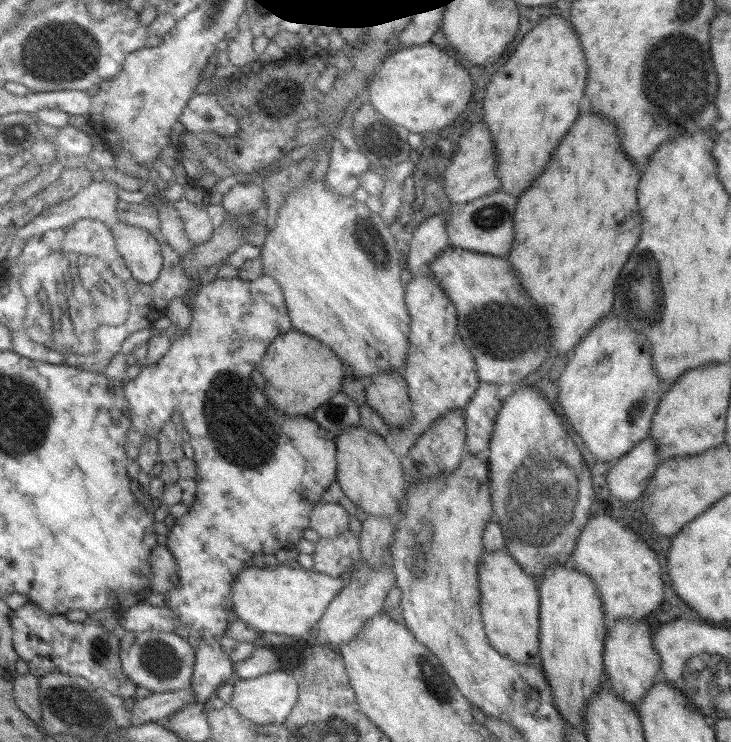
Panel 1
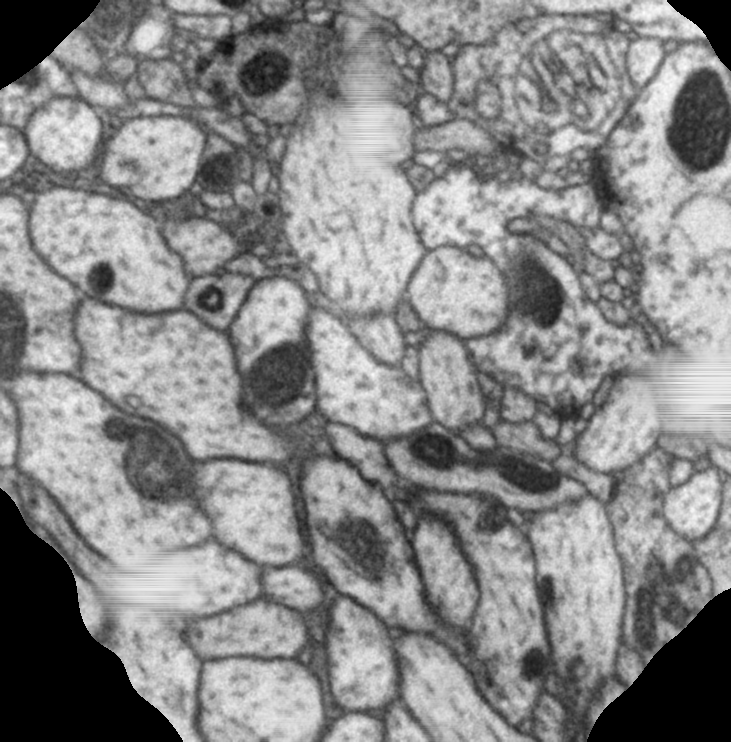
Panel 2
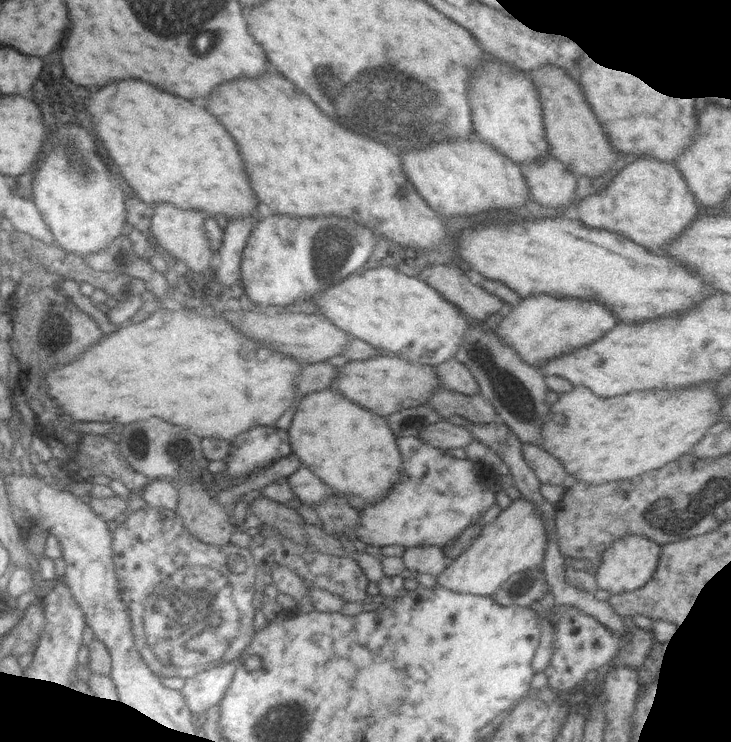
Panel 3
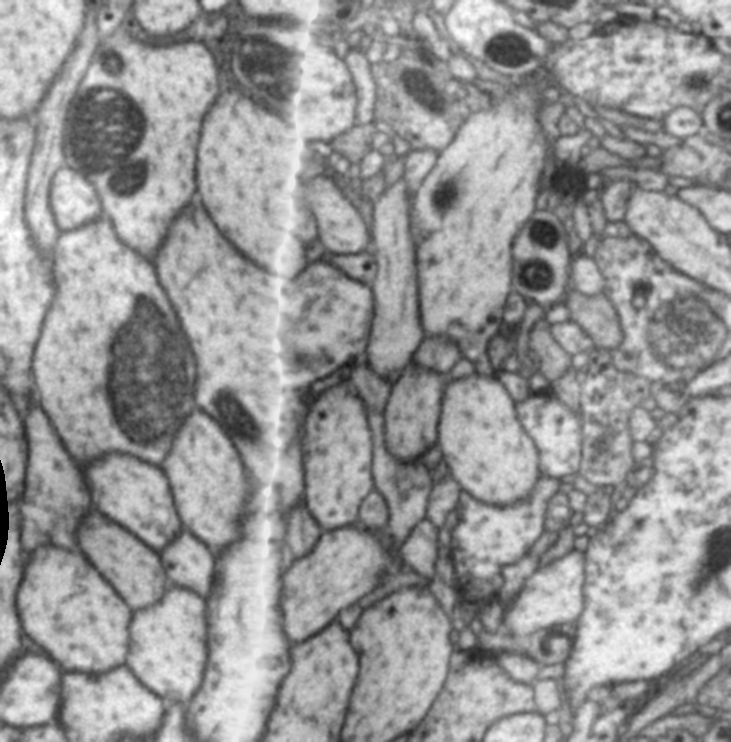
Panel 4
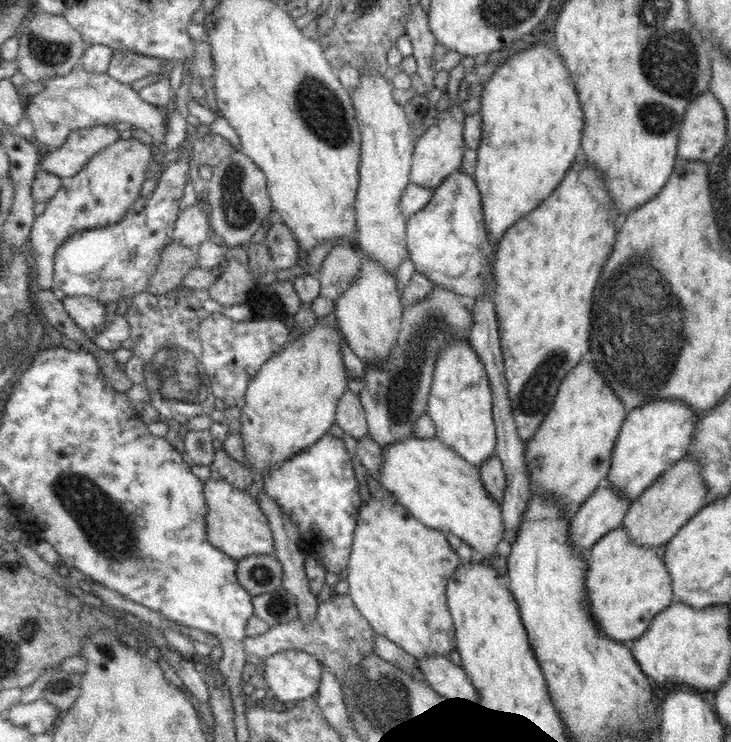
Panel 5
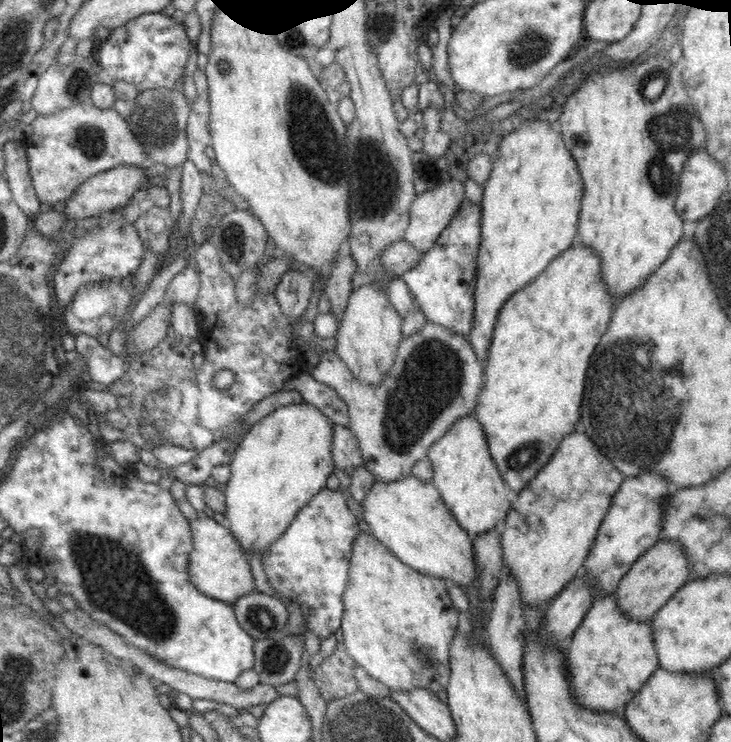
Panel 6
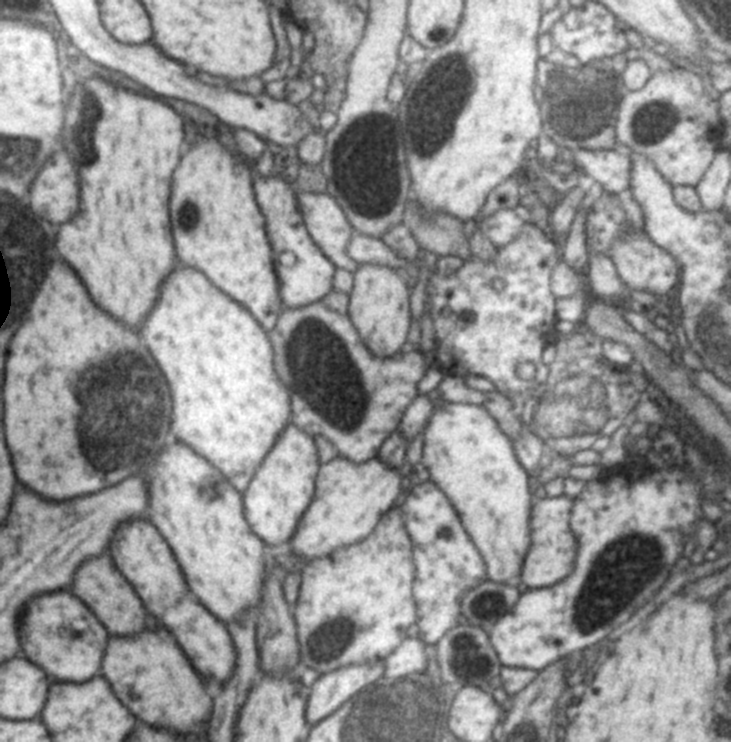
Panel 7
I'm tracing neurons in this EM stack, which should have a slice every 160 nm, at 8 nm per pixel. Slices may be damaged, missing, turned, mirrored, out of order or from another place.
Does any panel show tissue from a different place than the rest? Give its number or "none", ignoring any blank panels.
none

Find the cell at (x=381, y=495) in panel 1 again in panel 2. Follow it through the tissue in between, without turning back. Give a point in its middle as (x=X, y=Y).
(x=447, y=376)

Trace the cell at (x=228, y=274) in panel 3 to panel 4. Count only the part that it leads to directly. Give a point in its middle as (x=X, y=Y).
(x=361, y=266)

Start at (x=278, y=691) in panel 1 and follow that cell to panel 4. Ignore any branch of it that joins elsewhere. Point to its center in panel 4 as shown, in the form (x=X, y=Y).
(x=514, y=740)

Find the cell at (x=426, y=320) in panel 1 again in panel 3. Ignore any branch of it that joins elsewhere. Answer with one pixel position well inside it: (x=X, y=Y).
(x=398, y=313)

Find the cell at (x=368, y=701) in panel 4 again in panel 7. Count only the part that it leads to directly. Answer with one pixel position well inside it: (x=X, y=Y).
(x=354, y=607)

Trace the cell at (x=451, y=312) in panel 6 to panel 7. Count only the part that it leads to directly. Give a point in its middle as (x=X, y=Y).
(x=311, y=279)

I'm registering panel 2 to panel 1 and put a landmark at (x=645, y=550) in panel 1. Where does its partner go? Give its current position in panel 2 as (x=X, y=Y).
(x=306, y=649)

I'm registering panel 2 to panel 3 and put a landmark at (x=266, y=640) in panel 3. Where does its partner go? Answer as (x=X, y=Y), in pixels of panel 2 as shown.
(x=617, y=145)

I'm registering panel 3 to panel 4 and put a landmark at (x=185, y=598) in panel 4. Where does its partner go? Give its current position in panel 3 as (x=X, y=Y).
(x=607, y=214)

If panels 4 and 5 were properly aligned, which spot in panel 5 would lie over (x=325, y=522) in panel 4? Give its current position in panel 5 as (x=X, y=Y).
(x=469, y=447)

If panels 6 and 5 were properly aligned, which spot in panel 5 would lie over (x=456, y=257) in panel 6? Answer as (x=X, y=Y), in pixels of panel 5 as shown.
(x=455, y=204)

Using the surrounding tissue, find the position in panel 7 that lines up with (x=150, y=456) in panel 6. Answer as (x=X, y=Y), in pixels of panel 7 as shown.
(x=600, y=442)

